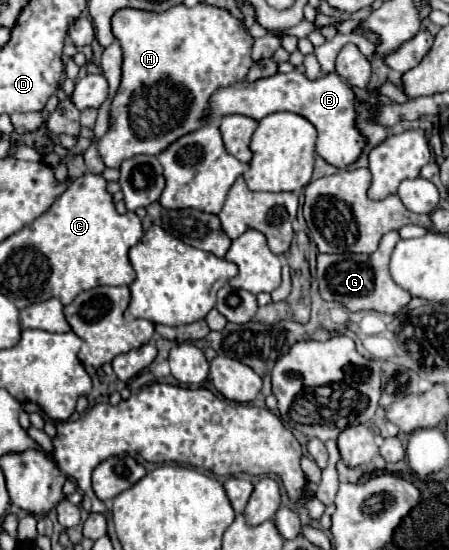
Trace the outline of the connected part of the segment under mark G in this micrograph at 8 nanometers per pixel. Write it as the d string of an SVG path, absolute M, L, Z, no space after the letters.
M388 231L382 235L380 245L374 253L362 255L362 253L342 253L342 255L318 255L318 269L316 279L320 285L320 295L324 301L338 301L350 311L380 311L386 315L398 313L404 305L410 303L412 295L398 287L390 273L388 273L388 261L392 255L392 249L396 241L400 239L398 231Z

